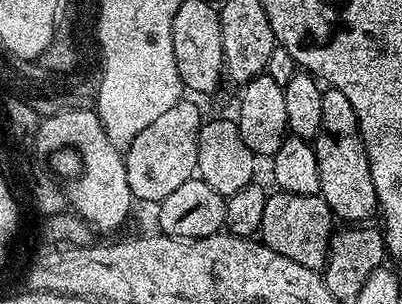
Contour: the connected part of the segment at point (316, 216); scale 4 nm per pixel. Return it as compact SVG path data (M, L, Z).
M276 191L266 199L258 237L266 247L278 251L278 255L286 255L286 259L294 259L294 263L302 263L302 267L320 271L328 259L328 244L332 241L333 232L332 212L319 195L294 197L283 191Z

